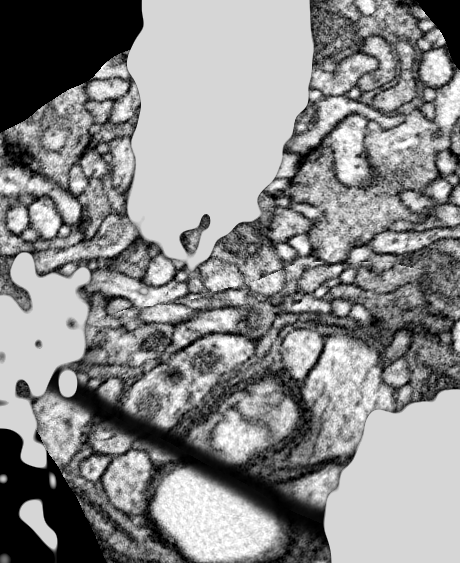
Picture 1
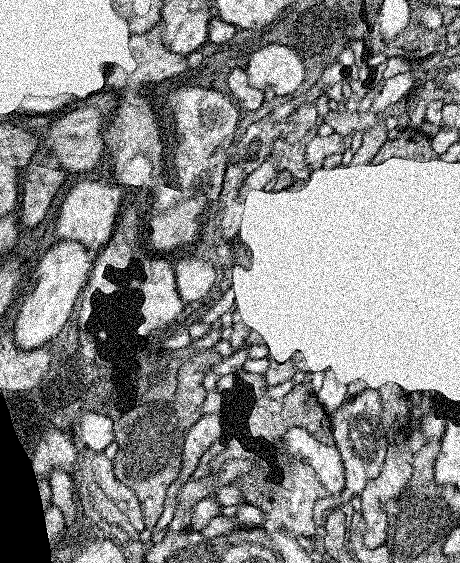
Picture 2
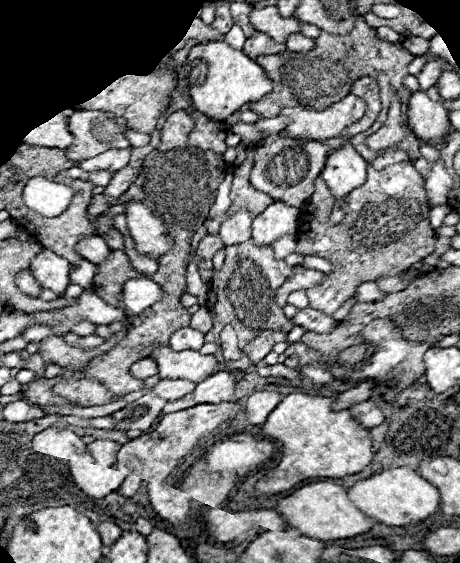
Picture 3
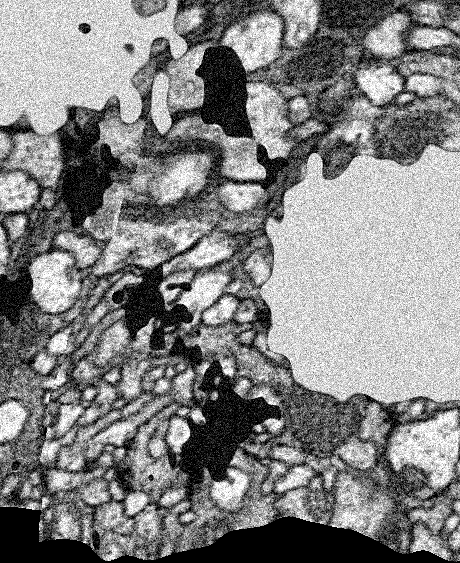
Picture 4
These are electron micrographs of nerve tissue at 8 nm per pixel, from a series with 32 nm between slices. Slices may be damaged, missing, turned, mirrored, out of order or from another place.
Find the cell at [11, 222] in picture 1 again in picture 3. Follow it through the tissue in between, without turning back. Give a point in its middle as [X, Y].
[28, 284]

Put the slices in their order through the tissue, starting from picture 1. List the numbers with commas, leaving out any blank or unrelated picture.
1, 2, 4, 3

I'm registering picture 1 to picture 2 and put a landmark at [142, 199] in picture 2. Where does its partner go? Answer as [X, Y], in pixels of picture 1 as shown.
[269, 462]

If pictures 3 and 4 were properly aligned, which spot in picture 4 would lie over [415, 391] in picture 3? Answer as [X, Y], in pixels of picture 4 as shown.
[341, 89]

